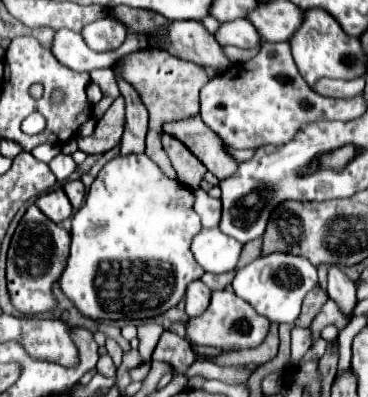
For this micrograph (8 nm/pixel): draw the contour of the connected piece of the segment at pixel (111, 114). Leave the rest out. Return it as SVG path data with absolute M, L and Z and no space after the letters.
M118 97L104 117L96 123L96 129L88 137L76 137L78 149L92 153L106 153L120 143L120 129L124 127L124 99Z

